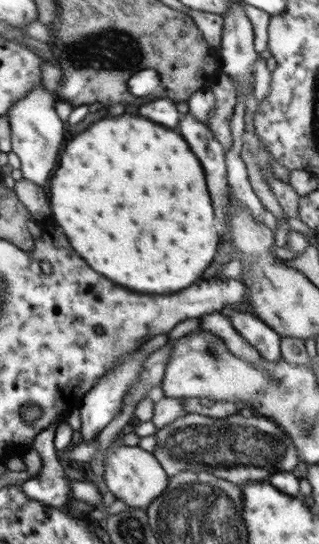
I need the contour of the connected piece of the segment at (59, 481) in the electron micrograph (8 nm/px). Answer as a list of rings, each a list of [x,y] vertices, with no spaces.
[[[58,417],[33,440],[32,447],[41,455],[42,468],[37,476],[20,485],[31,498],[57,509],[68,508],[73,498],[70,481],[59,462],[56,454],[58,451],[54,446],[55,430],[61,422],[61,417]]]

